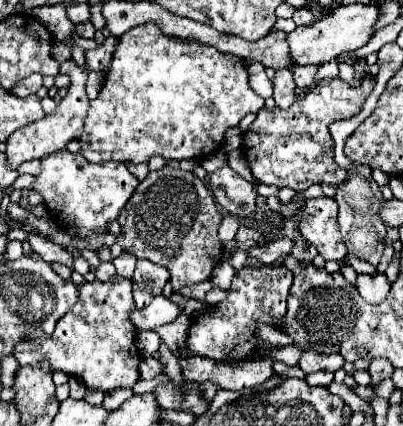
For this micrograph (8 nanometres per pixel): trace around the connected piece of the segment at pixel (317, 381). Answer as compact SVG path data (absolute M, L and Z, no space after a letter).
M318 371L318 373L312 373L312 375L306 375L306 383L308 385L330 385L334 379L334 373L332 371Z

